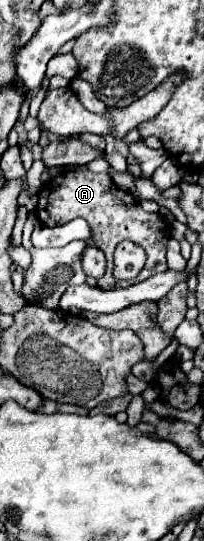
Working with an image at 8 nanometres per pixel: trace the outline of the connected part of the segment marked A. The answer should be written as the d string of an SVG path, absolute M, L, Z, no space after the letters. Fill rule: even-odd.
M89 170L59 172L39 192L39 206L37 206L36 212L39 220L47 226L59 226L59 224L65 224L65 222L73 220L75 216L81 216L89 222L89 226L93 230L93 238L95 240L105 240L105 250L103 252L107 256L107 270L105 270L105 276L99 278L99 282L97 282L97 286L101 290L115 288L115 286L107 286L107 284L129 286L133 282L145 280L147 276L153 276L157 272L167 270L165 246L171 238L171 226L159 214L145 212L139 206L139 202L135 200L133 194L129 194L129 192L125 192L125 190L121 190L113 184L113 180L109 178L107 172L101 172L101 174L95 174L95 172L89 172ZM123 240L131 240L135 244L141 244L147 252L147 264L143 268L143 276L137 276L135 280L117 280L111 272L111 244L119 244Z

